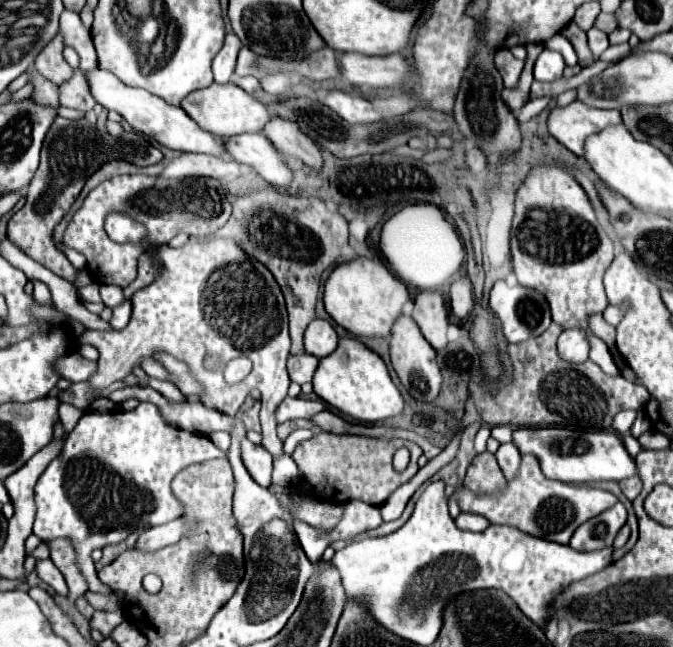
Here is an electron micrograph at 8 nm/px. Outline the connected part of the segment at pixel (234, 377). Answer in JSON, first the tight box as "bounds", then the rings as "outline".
{"bounds":[225,357,251,385],"outline":[[[237,357],[231,361],[227,373],[225,373],[225,381],[227,385],[235,385],[239,381],[243,381],[243,377],[247,377],[251,371],[251,361],[247,357]]]}

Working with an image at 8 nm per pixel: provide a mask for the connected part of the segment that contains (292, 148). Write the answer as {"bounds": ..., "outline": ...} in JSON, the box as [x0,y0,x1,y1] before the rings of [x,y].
{"bounds":[263,117,323,171],"outline":[[[273,117],[269,121],[269,127],[265,127],[263,133],[279,151],[303,161],[307,167],[315,171],[323,169],[321,149],[307,135],[301,135],[301,131],[293,127],[293,123],[285,123],[285,119]]]}

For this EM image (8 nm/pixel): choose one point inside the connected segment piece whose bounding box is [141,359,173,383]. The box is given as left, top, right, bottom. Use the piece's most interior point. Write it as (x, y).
(151, 367)

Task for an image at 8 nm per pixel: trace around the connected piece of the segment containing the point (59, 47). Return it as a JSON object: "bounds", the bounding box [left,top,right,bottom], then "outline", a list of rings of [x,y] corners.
{"bounds":[35,33,73,85],"outline":[[[57,33],[35,59],[35,69],[55,85],[65,83],[73,73],[69,63],[63,59],[63,47],[65,47],[63,35]]]}

